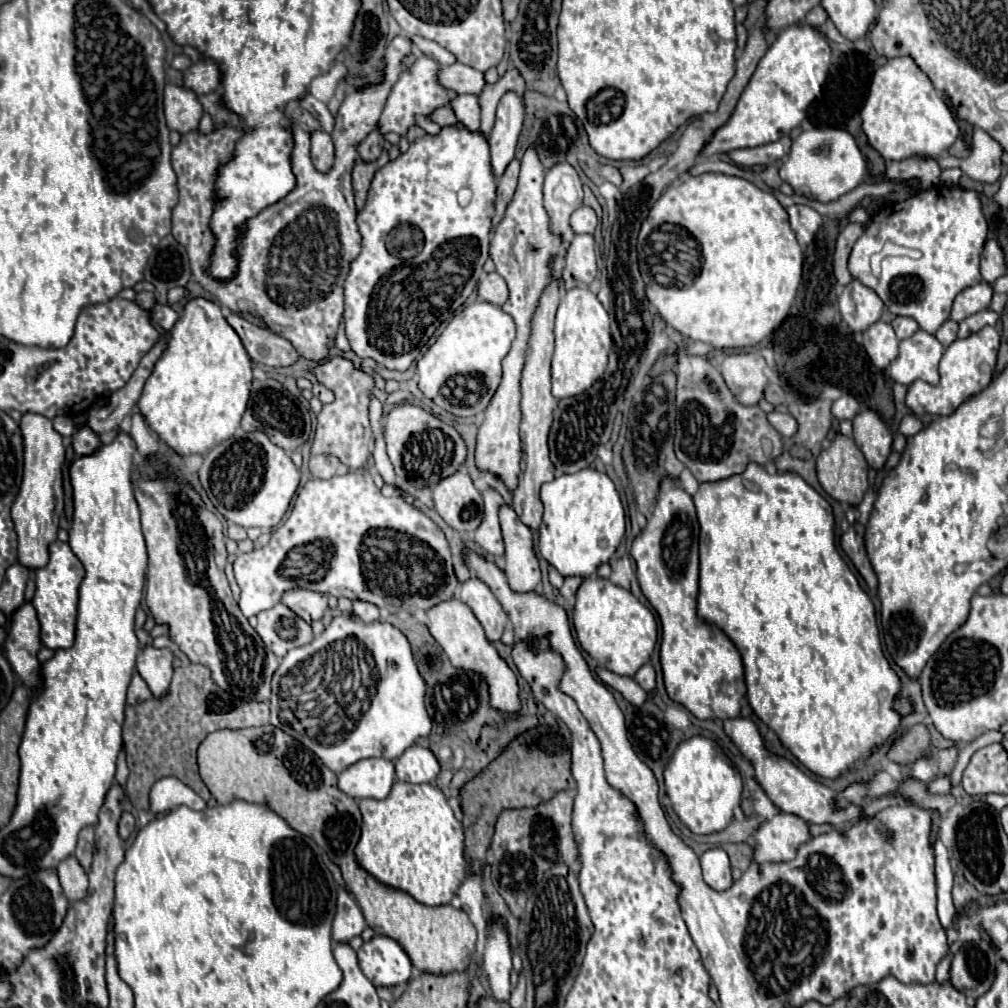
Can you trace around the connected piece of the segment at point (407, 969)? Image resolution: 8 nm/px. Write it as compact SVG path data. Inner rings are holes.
M375 936L357 950L361 972L379 986L405 984L411 976L411 960L403 948L387 936Z

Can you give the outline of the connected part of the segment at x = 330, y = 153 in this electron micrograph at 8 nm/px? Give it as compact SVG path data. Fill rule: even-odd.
M325 130L311 132L311 160L319 172L327 172L333 166L335 160L333 140L331 134L327 134Z

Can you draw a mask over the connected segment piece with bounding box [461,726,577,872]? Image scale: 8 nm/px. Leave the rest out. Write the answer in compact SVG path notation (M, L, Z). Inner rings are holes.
M537 726L517 736L499 758L495 758L481 774L467 782L461 790L463 800L463 828L465 828L465 856L473 862L471 870L481 872L485 852L493 836L493 824L503 808L539 806L559 790L575 790L571 776L571 752L559 730Z

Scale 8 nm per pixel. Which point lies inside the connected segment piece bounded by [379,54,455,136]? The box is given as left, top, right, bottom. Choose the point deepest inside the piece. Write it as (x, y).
(416, 92)

